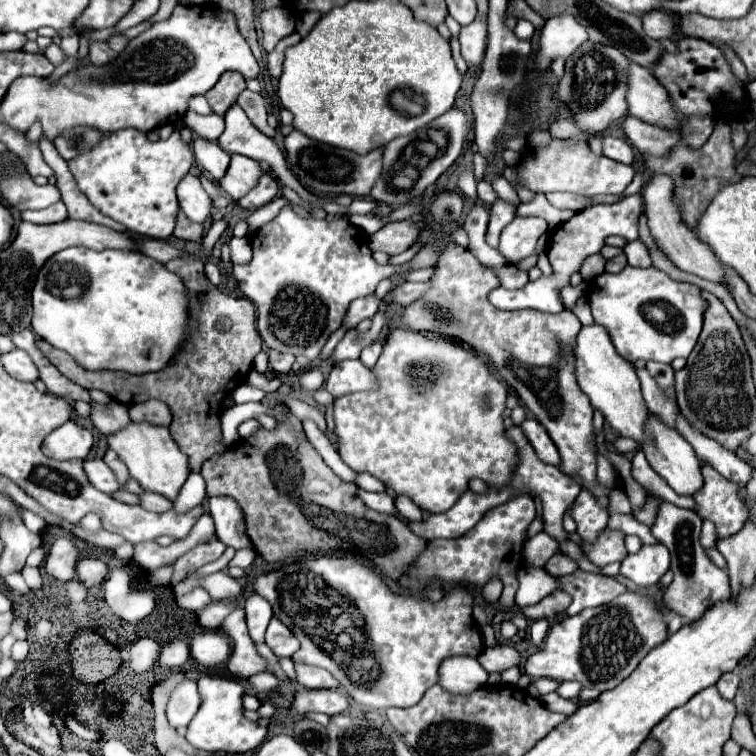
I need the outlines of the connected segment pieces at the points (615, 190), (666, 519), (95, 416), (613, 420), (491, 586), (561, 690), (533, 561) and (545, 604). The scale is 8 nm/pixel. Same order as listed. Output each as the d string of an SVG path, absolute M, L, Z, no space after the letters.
M552 139L548 147L526 159L520 171L520 181L524 183L524 187L528 187L534 193L568 191L584 197L594 197L602 193L620 195L630 185L632 177L634 177L634 169L630 165L622 165L604 155L596 157L586 143L570 143L564 139Z
M668 501L660 503L658 509L658 519L652 527L652 535L668 547L670 555L672 555L672 571L674 571L674 581L670 583L666 595L664 595L664 603L680 613L684 617L684 621L692 623L696 619L702 617L702 613L712 607L718 601L730 599L730 583L728 583L728 573L724 569L718 569L708 555L704 553L702 545L700 545L700 527L702 527L702 519L690 511L690 509L680 509Z
M114 399L106 405L90 401L90 407L92 407L90 421L102 435L110 435L110 433L114 433L114 431L118 431L130 423L126 405L114 401Z
M598 323L584 325L576 335L576 379L580 389L590 397L592 405L604 415L610 427L614 427L622 437L632 437L642 445L644 435L644 421L648 415L646 403L640 393L640 381L636 369L630 361L622 359L612 345L612 339L604 327Z
M490 579L490 581L483 587L482 596L486 601L496 601L500 598L502 593L502 581L500 579Z
M560 683L560 687L556 689L556 693L558 695L562 695L564 699L578 699L578 695L580 695L580 685L578 683Z
M538 533L532 539L524 543L522 555L524 555L524 565L526 567L536 567L542 569L546 561L558 551L558 543L548 535L548 533Z
M554 591L550 595L546 595L540 603L530 605L530 607L522 607L524 617L528 619L546 619L546 617L554 617L558 613L564 613L566 607L570 605L570 595L564 595L562 591Z

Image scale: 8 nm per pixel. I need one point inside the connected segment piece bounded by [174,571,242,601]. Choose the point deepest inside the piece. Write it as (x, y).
(220, 585)

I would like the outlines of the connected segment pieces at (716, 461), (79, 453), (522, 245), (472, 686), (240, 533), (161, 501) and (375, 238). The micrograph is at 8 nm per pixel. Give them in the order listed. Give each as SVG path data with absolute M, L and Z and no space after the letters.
M678 413L678 417L676 417L676 431L692 445L692 449L696 451L700 461L712 465L726 479L730 479L734 483L742 483L742 487L748 483L752 467L748 463L744 463L734 451L728 451L726 447L722 447L714 439L696 431L688 423L688 419L684 419L682 413Z
M66 421L58 429L54 429L42 443L42 451L46 457L68 461L68 459L86 459L94 443L94 437L88 429L76 425L74 421Z
M516 217L500 235L498 251L512 265L536 253L536 243L544 235L548 223L540 217Z
M450 657L440 667L440 685L446 691L454 691L458 695L476 691L478 687L486 685L488 673L474 657Z
M210 497L210 515L216 525L216 535L222 539L222 543L234 547L236 551L252 547L242 523L242 513L238 511L238 503L234 503L234 499Z
M146 491L144 495L140 495L140 499L142 499L142 507L148 509L148 511L164 513L164 511L170 511L172 509L172 501L166 499L164 495L156 495L156 493Z
M398 221L382 227L374 235L370 235L370 249L384 251L390 255L406 251L418 237L418 227L410 221Z

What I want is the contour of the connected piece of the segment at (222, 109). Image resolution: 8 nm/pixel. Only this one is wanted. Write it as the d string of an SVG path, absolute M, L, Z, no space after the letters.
M226 71L220 77L220 81L206 93L206 99L208 99L214 113L224 115L228 111L228 107L236 103L238 95L244 89L246 89L244 77L240 73L236 73L236 71Z

